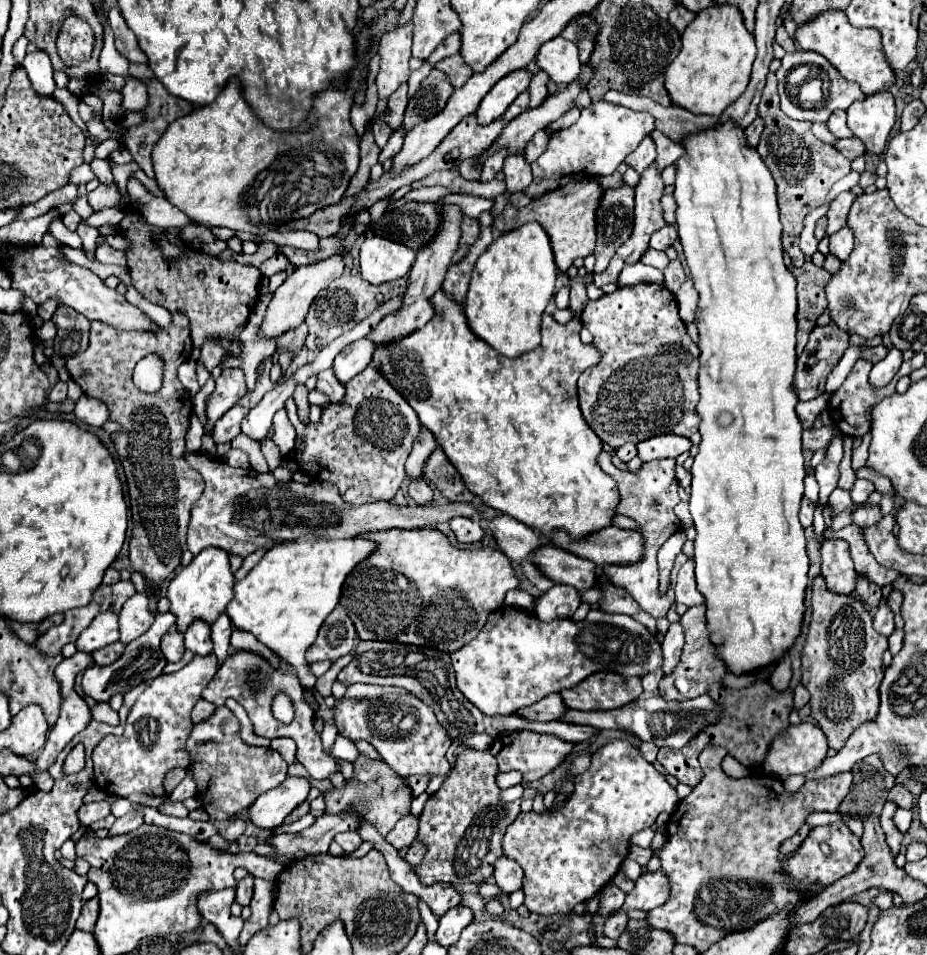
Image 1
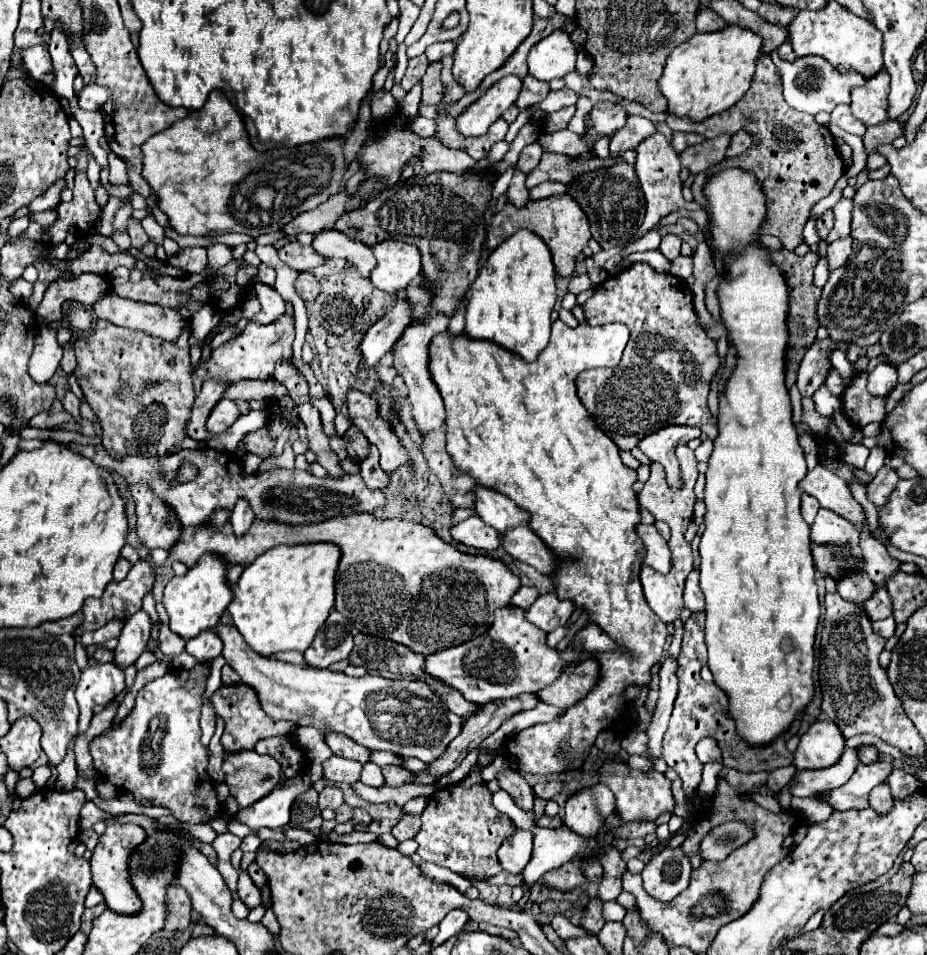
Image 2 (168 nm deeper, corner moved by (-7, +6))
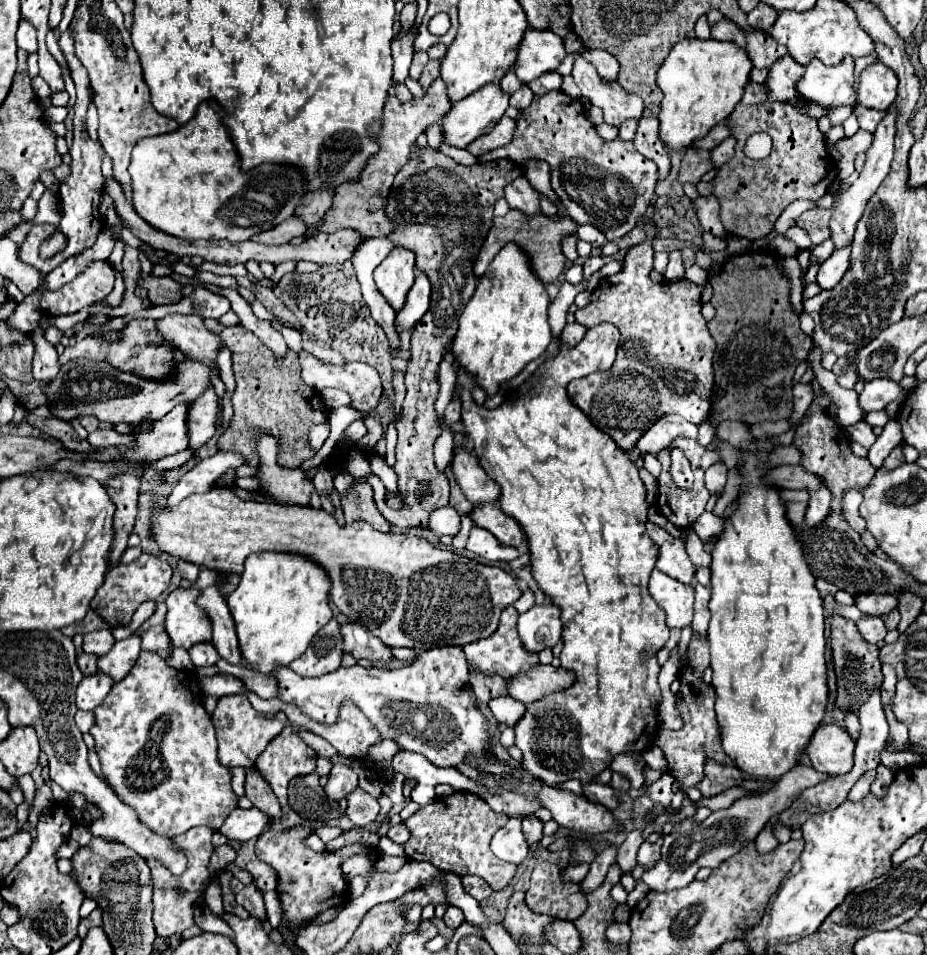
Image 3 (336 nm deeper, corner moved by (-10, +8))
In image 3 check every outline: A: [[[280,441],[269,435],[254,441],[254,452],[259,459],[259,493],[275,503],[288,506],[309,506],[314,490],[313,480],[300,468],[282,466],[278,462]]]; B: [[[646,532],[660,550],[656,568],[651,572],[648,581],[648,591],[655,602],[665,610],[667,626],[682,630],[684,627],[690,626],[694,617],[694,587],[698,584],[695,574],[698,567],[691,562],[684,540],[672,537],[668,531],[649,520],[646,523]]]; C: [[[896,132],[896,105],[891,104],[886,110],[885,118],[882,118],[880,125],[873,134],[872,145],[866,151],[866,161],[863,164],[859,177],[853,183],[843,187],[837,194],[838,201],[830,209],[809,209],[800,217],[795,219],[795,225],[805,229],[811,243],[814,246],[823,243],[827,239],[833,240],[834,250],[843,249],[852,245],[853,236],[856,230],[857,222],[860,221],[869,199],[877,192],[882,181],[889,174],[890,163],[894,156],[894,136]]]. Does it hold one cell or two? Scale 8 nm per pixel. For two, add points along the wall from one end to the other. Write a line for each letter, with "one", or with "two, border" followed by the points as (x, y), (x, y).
A: one
B: two, border (656, 568), (675, 578), (693, 588)
C: two, border (832, 207), (833, 210), (827, 224), (830, 237)

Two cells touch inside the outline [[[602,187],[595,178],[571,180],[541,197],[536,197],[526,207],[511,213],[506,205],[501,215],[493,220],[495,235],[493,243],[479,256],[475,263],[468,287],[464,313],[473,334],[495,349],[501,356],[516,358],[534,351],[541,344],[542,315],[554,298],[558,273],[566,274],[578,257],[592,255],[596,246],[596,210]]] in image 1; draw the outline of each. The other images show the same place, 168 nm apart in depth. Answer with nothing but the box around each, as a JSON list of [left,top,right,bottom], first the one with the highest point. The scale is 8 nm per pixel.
[[493,178,602,274],[463,222,558,358]]

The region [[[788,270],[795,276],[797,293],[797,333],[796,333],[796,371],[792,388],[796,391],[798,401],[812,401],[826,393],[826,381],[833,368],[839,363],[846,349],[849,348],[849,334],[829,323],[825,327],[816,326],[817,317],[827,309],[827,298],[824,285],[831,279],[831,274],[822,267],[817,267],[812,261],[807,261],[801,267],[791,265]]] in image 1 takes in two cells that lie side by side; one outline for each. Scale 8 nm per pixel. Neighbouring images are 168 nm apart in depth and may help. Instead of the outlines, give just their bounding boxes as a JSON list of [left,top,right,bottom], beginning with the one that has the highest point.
[[788,261,832,358],[792,323,849,401]]

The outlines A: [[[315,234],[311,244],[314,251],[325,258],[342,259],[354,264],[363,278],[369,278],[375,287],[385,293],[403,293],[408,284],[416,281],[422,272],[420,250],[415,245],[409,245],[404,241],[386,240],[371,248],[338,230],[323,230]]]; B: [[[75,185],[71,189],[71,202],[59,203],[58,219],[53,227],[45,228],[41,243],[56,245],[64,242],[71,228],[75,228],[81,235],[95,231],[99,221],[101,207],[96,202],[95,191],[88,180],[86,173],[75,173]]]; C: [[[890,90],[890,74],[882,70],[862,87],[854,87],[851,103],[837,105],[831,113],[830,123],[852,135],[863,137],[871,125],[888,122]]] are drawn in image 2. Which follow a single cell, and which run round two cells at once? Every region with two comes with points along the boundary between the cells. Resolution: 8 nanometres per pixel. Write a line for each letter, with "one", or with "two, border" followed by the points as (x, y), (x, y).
A: two, border (372, 248), (375, 264), (369, 273), (369, 277)
B: one
C: two, border (849, 104), (851, 113), (867, 127)

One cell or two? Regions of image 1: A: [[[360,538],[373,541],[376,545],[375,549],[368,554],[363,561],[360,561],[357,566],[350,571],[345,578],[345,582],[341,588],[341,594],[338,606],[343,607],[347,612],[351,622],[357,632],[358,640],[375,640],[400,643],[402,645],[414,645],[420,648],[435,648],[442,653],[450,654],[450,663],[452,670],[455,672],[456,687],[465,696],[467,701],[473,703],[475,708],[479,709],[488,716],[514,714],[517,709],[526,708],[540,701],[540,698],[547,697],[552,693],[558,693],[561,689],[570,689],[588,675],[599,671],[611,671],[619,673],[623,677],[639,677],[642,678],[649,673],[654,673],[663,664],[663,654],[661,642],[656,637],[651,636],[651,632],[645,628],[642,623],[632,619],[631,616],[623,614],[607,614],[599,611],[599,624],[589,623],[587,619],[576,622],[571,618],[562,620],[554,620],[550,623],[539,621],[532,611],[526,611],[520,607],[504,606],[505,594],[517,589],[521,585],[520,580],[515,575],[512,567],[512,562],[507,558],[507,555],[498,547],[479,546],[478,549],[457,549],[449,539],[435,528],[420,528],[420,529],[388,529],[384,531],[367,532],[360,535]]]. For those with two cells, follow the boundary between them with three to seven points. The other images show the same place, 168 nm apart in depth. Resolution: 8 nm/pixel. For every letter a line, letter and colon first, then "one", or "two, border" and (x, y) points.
A: two, border (503, 606), (499, 606), (486, 618), (483, 626), (473, 638), (450, 654)

